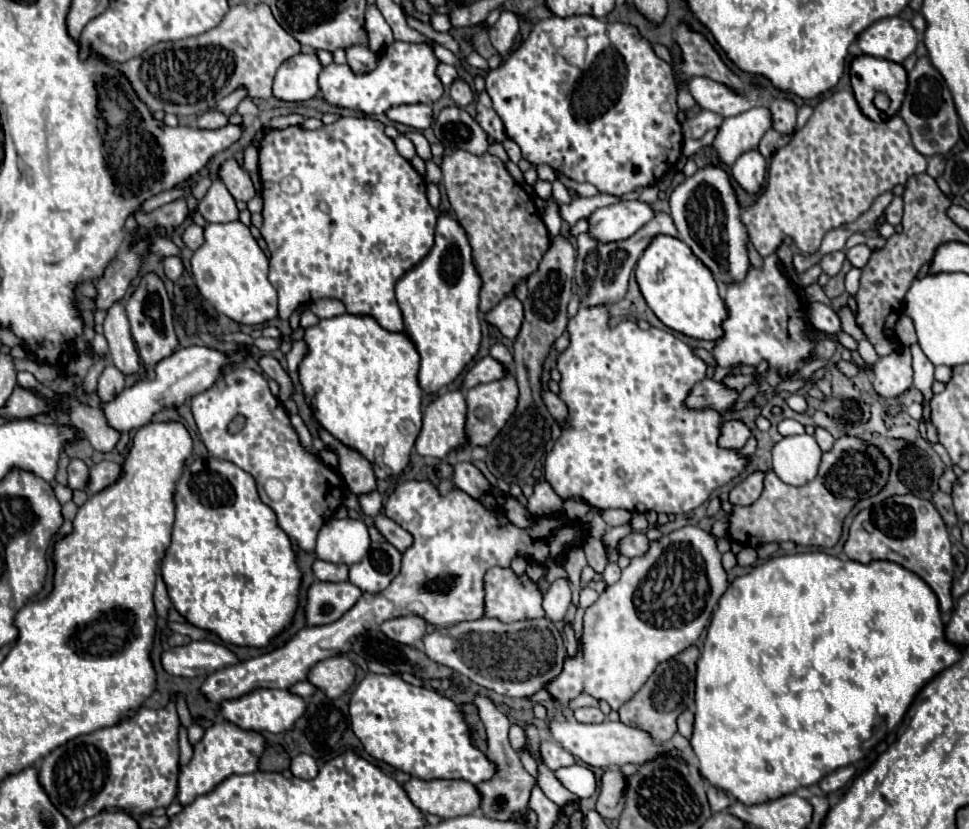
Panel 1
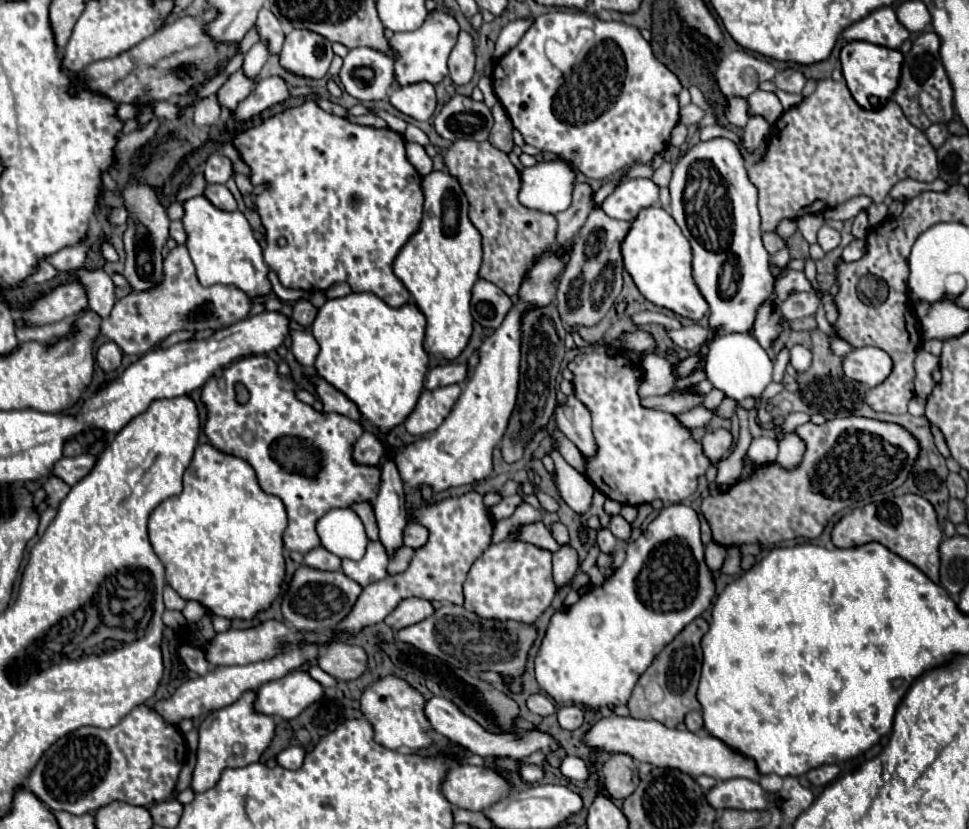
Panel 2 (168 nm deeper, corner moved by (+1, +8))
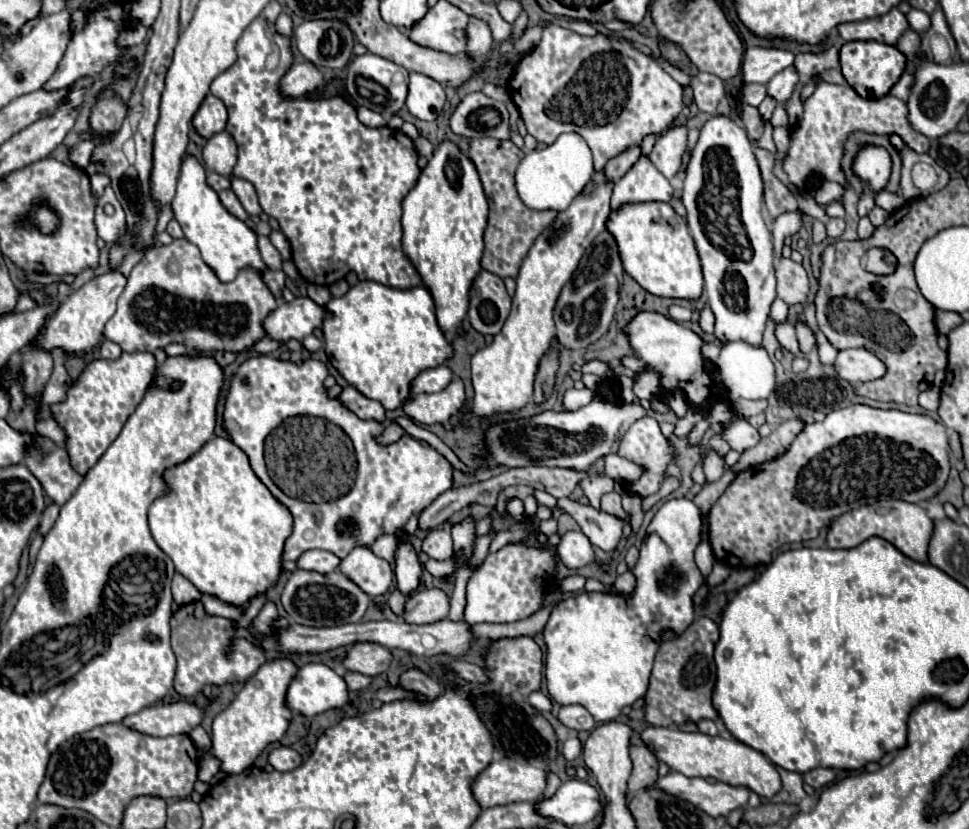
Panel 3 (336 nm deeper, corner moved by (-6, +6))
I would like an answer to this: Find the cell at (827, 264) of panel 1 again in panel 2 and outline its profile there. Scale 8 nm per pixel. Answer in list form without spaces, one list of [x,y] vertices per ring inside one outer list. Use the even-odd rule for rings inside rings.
[[[823,226],[819,230],[819,246],[823,248],[823,252],[831,252],[839,246],[841,242],[841,234],[837,230],[833,230],[831,226]]]

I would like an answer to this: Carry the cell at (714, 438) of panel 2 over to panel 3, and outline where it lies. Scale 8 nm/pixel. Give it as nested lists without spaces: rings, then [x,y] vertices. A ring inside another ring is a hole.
[[[708,452],[706,460],[704,460],[704,476],[706,476],[706,482],[716,482],[722,474],[724,474],[722,456],[718,456],[716,452]]]

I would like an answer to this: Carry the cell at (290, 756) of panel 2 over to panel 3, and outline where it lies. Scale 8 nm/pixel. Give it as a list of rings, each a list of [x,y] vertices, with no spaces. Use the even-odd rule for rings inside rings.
[[[280,746],[280,748],[274,748],[268,756],[268,762],[274,766],[274,770],[278,772],[288,772],[288,770],[294,770],[302,764],[302,758],[296,750],[288,748],[288,746]]]

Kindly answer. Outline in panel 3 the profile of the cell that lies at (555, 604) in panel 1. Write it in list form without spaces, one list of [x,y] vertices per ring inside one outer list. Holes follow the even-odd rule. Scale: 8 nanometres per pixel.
[[[566,532],[558,544],[558,554],[568,568],[582,568],[594,562],[594,546],[582,532]]]

